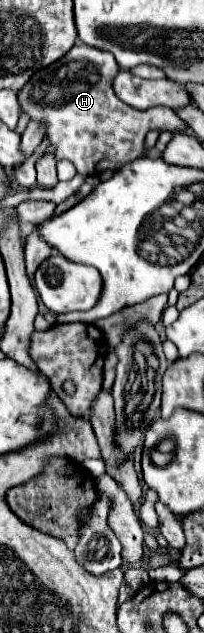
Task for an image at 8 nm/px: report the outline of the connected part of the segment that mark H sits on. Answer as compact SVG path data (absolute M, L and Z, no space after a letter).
M75 45L63 59L37 71L17 93L21 113L45 125L45 139L55 147L55 159L67 159L83 177L115 171L145 155L145 135L151 129L185 131L187 125L169 107L137 111L113 93L113 77L119 73L115 57L87 45Z

